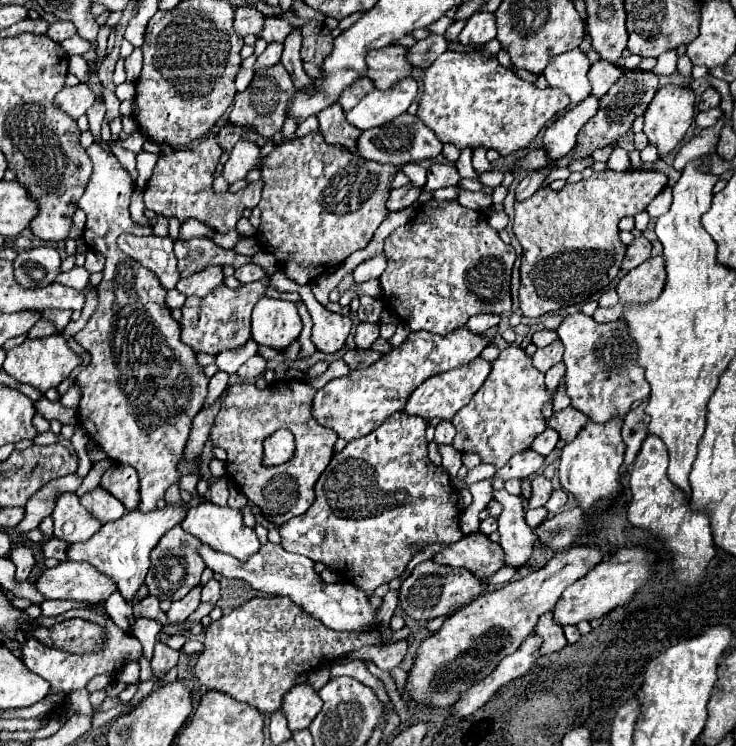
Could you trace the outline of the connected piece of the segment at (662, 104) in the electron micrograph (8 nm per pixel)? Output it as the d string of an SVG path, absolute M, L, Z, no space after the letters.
M684 86L660 88L644 114L644 134L662 154L668 154L686 134L694 118L694 92Z

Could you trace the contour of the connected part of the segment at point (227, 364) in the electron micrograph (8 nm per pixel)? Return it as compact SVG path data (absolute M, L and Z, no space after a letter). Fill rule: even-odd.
M248 340L244 346L234 348L234 350L222 350L216 354L216 366L226 372L226 374L234 374L250 356L254 356L258 352L258 342L256 340Z

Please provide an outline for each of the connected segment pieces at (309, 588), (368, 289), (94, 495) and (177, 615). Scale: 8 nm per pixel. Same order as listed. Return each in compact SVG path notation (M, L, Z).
M266 542L246 562L238 562L232 556L226 556L222 552L214 552L206 544L200 548L200 556L204 558L206 568L210 568L212 572L218 572L218 574L228 576L228 578L242 578L252 588L256 588L264 594L278 594L278 596L292 598L292 602L306 608L306 612L314 614L328 628L350 630L350 632L366 632L374 624L374 608L370 606L364 592L358 592L358 588L354 588L354 584L350 584L350 582L322 584L320 574L316 574L314 562L310 558L286 552L280 544Z
M368 280L368 282L356 282L352 288L348 288L342 296L340 296L340 304L348 306L352 302L352 298L358 298L360 294L372 296L372 298L380 298L382 296L382 288L380 288L380 280Z
M100 486L94 488L92 492L86 492L80 498L80 504L100 522L110 522L110 520L118 520L126 514L126 508L120 500L116 500L112 494L108 494L106 490L102 490Z
M198 584L198 586L194 586L194 588L188 592L188 596L184 596L182 600L174 600L172 606L170 606L170 610L166 612L168 620L174 622L174 624L184 622L184 620L198 608L198 604L200 604L200 592L202 592L202 586Z

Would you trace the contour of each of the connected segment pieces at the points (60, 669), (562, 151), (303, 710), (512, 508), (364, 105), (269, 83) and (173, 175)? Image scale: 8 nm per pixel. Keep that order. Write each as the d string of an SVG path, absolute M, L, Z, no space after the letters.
M76 608L76 610L68 610L68 612L64 612L64 614L60 614L60 616L54 616L54 618L40 616L40 618L36 618L32 624L36 624L36 628L50 628L50 626L54 626L58 620L68 620L78 618L78 616L88 618L88 620L96 620L98 624L106 624L106 634L108 634L108 636L106 636L106 648L104 648L104 650L100 650L100 652L96 652L96 654L74 656L74 654L60 652L58 648L50 648L50 646L46 646L46 644L42 644L40 640L34 638L32 632L26 634L26 642L22 644L22 656L20 656L20 660L28 666L28 670L36 670L38 676L42 676L44 680L50 682L50 694L48 694L48 698L52 698L52 696L56 696L56 694L62 694L62 696L66 698L66 696L70 696L72 692L86 688L86 684L88 684L94 676L98 676L98 674L108 674L110 678L114 678L114 676L122 670L124 664L128 664L128 662L138 662L140 656L142 656L142 644L138 642L138 638L134 638L134 636L128 634L126 630L118 628L118 626L112 622L112 618L110 618L104 610L100 610L100 608Z
M588 96L586 100L566 110L560 118L556 118L550 124L542 142L542 146L546 146L546 150L550 152L550 162L564 158L576 146L576 134L596 114L596 110L598 110L598 98Z
M302 682L298 686L294 686L282 702L282 710L288 718L288 728L294 730L302 730L308 728L310 722L314 720L314 716L322 710L322 700L318 696L318 692L312 688L310 682Z
M496 490L494 500L502 504L502 514L498 518L500 546L506 552L506 566L520 568L532 554L536 534L524 520L524 500L512 496L506 490Z
M406 78L398 82L392 90L374 90L366 94L358 106L354 106L346 118L352 126L360 130L370 130L392 122L396 116L404 114L408 106L418 96L418 82L414 78Z
M276 64L272 68L258 70L250 82L250 86L244 92L236 94L232 112L230 112L230 122L232 124L244 124L256 128L264 136L272 136L278 132L286 120L286 100L294 94L294 84L290 74L282 64Z
M206 138L194 149L179 149L172 156L160 156L152 178L144 188L144 204L148 210L164 216L176 216L180 222L186 218L196 218L206 222L218 232L230 232L236 228L238 218L246 208L254 208L260 202L262 184L254 182L248 188L232 194L216 194L212 192L212 172L220 160L220 146L216 138Z

